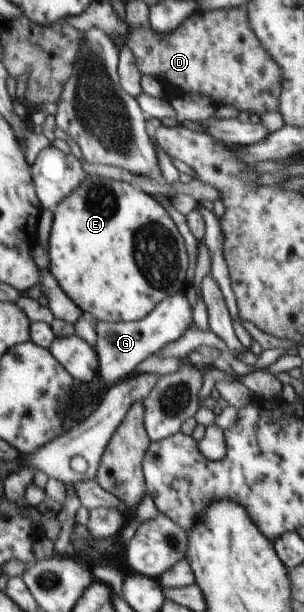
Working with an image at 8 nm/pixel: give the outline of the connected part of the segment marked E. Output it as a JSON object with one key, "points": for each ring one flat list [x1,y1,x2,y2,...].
{"points":[[86,175,85,180,69,196,66,196,54,212,50,239,47,248,49,256,48,270,57,280,61,290,81,308,82,312,90,312,97,320,109,322,138,321,145,318,164,298,181,294,188,287,187,270,189,270,189,257,183,236,179,233,175,222,167,210,157,200,145,191,137,190,131,183,116,181,110,177]]}

